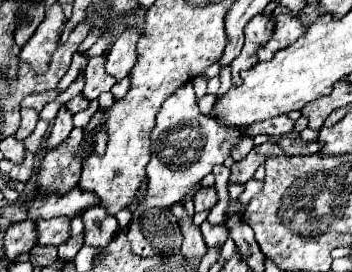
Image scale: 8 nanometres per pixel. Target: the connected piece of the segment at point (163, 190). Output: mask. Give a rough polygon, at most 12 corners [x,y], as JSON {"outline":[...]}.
{"outline":[[192,83],[152,133],[148,195],[170,207],[244,137],[202,115]]}

